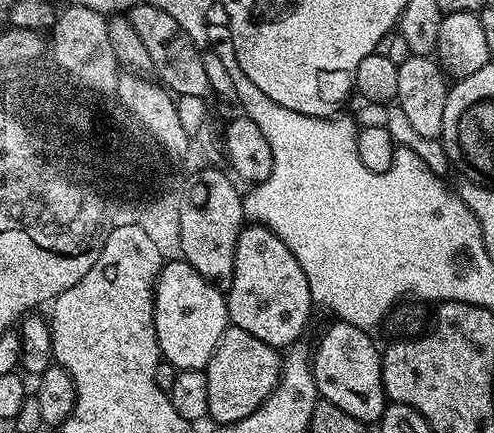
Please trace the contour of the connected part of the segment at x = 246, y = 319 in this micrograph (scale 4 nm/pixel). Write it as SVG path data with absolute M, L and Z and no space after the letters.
M258 223L248 224L235 244L235 274L226 290L227 315L231 325L249 331L261 343L282 350L300 340L311 317L313 302L305 271L279 236Z

